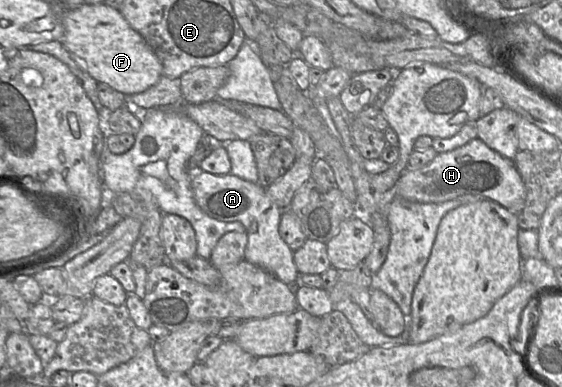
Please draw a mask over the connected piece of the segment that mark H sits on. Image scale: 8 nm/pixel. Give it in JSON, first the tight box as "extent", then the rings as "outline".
{"extent":[394,138,526,216],"outline":[[[479,138],[451,151],[438,153],[422,168],[407,169],[394,187],[395,197],[418,203],[440,203],[467,194],[488,198],[517,216],[523,209],[526,189],[513,160],[490,149]]]}

